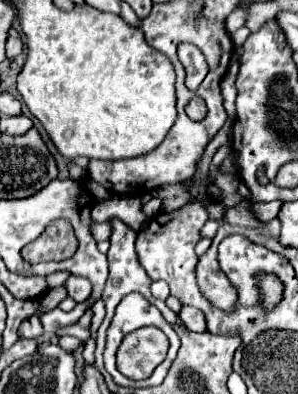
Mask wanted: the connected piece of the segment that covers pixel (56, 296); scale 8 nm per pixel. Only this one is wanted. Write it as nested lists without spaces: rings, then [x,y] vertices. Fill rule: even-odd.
[[[58,286],[58,288],[54,288],[54,290],[48,290],[44,296],[40,296],[38,298],[38,302],[40,302],[40,308],[38,308],[38,316],[42,316],[42,314],[46,314],[46,312],[50,312],[50,310],[54,310],[64,298],[66,298],[68,294],[66,294],[66,290],[64,290],[64,286]]]

